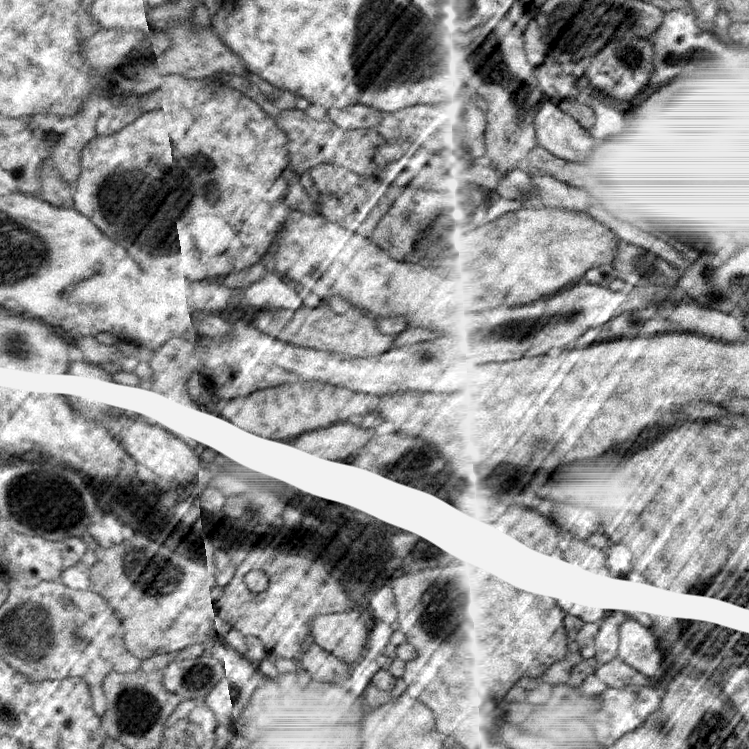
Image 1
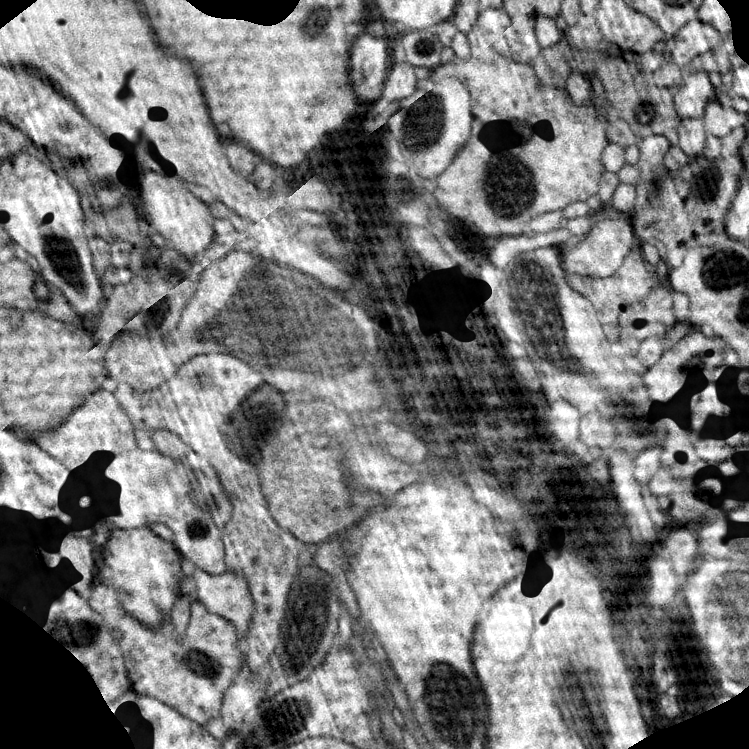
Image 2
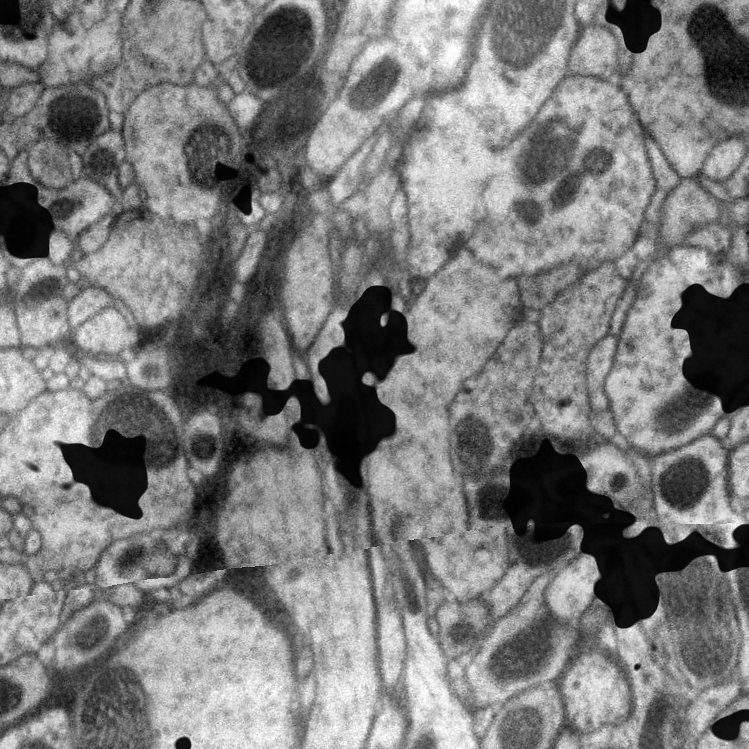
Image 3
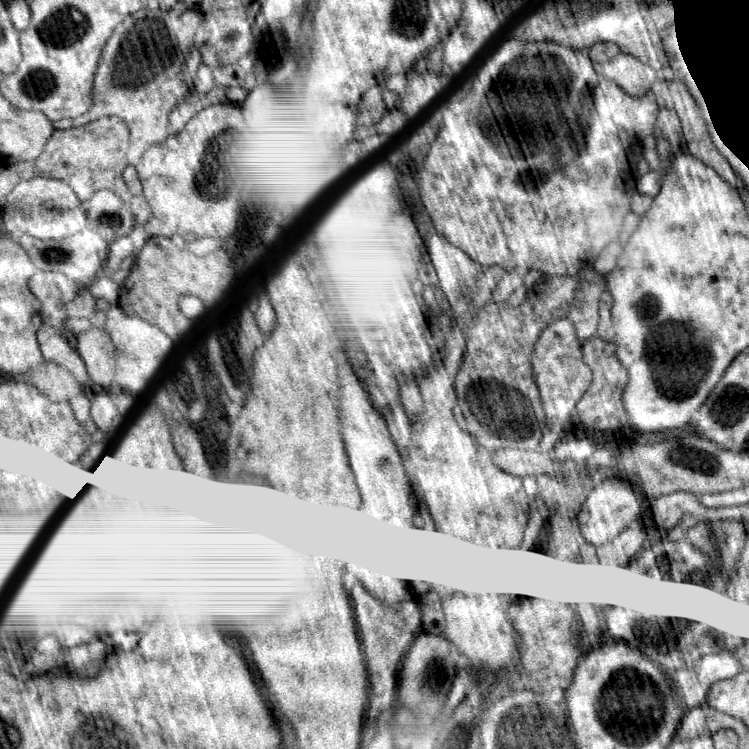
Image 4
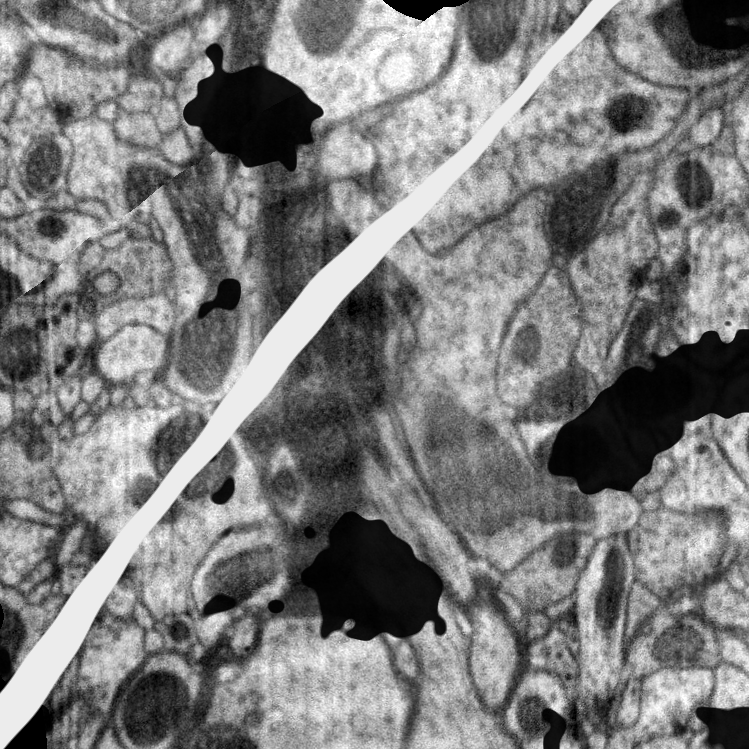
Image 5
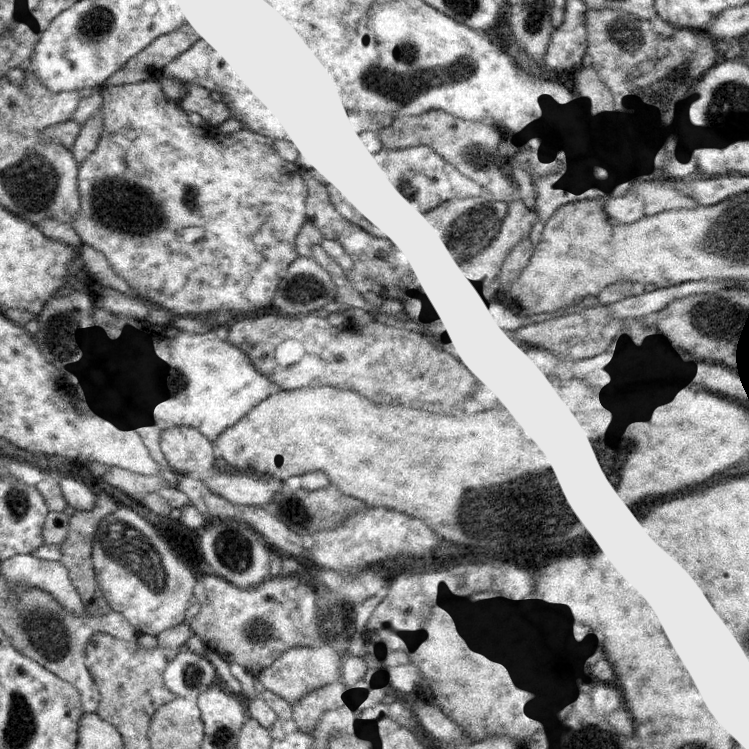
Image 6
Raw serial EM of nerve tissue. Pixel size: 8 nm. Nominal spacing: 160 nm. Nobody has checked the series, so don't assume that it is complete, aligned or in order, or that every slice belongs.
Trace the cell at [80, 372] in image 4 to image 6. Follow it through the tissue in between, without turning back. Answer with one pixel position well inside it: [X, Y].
[295, 748]

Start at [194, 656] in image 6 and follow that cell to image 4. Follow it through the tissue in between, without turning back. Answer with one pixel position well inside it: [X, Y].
[108, 216]

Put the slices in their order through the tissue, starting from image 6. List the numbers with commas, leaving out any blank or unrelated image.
6, 4, 1, 3, 5, 2

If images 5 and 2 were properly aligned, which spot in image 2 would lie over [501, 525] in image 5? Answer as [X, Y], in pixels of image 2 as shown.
[233, 281]

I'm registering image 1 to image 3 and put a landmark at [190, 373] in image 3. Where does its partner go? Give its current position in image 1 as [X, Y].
[374, 552]

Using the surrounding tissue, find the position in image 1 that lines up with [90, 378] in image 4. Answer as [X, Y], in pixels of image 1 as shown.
[359, 685]

